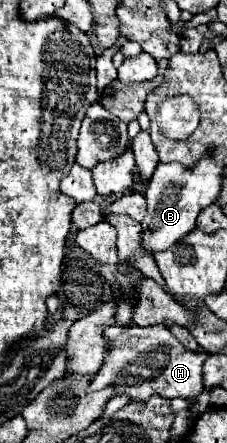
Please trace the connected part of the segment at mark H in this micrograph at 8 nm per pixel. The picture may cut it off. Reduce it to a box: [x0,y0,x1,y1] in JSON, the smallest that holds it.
[88,326,208,400]

